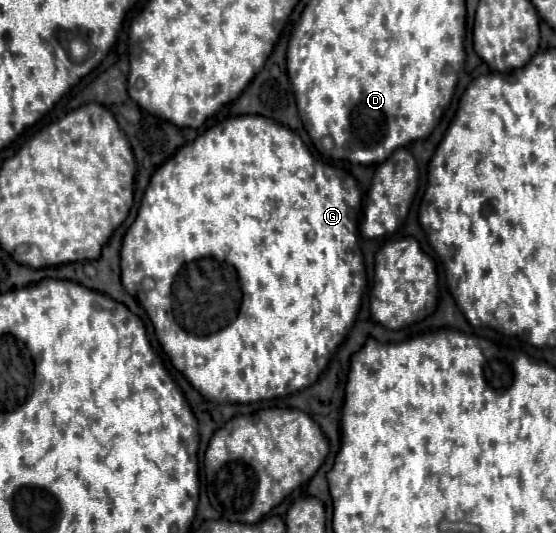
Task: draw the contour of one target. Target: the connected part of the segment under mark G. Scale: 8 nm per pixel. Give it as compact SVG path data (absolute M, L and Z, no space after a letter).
M256 114L234 116L208 128L194 142L182 146L152 174L150 184L140 202L138 216L122 240L120 250L122 284L132 296L138 298L138 302L148 312L156 328L156 336L164 352L172 358L174 368L180 370L204 398L218 404L220 402L248 404L288 396L302 388L308 388L318 380L320 372L326 368L330 356L344 340L358 312L366 276L362 252L358 248L358 222L354 218L354 214L360 212L360 208L362 208L362 194L358 190L358 182L354 180L354 176L344 174L342 170L336 170L332 164L314 158L308 146L300 140L300 136L292 132L288 126Z

